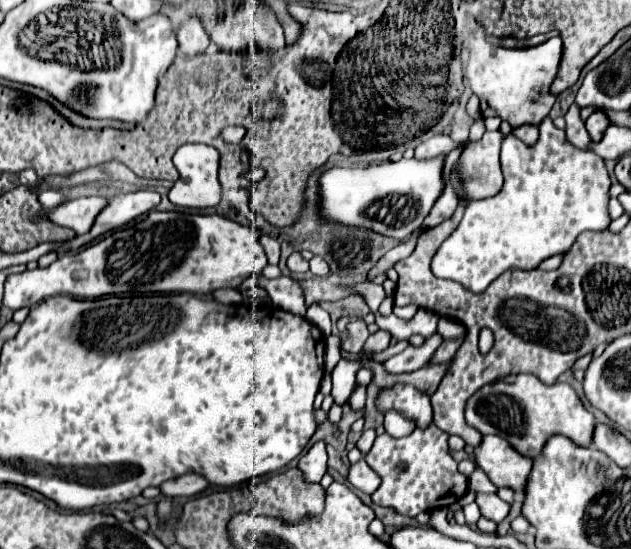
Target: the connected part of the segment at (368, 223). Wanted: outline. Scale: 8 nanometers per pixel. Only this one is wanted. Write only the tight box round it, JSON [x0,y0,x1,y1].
[321,156,445,240]

